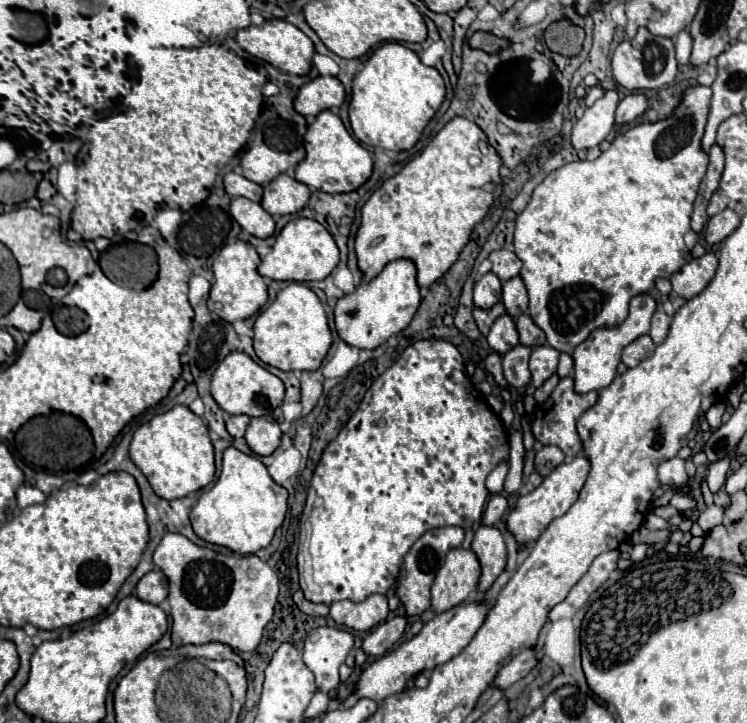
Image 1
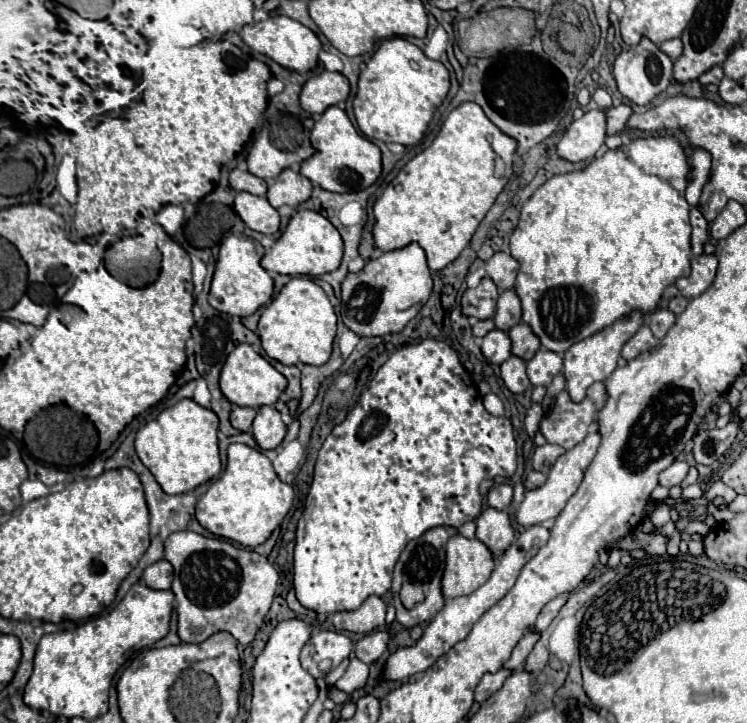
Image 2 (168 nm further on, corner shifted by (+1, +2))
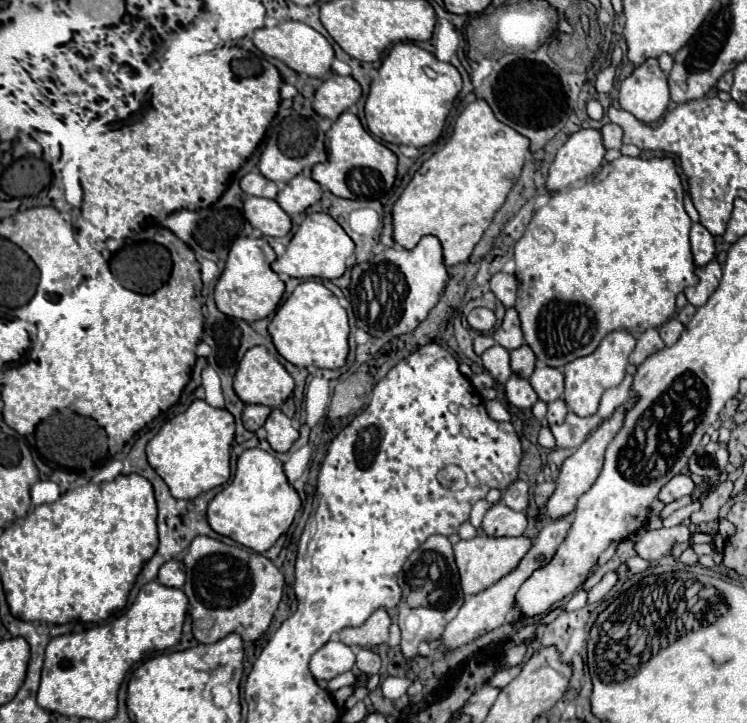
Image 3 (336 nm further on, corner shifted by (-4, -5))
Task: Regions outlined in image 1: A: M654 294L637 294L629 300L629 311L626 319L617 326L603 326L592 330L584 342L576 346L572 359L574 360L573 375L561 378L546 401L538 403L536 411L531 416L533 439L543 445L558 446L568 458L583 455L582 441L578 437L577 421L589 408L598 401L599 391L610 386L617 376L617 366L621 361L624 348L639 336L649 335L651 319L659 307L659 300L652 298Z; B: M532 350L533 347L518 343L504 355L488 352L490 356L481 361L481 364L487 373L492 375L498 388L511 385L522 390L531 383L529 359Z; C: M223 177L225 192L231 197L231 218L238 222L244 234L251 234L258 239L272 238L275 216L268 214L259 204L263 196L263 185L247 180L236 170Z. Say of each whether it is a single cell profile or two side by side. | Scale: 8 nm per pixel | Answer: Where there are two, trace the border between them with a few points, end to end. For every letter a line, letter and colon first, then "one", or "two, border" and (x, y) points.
A: two, border (572, 376), (572, 386), (578, 393), (586, 393), (590, 390), (598, 391)
B: two, border (502, 355), (502, 375), (509, 384)
C: two, border (231, 199), (234, 196), (242, 196), (258, 203)

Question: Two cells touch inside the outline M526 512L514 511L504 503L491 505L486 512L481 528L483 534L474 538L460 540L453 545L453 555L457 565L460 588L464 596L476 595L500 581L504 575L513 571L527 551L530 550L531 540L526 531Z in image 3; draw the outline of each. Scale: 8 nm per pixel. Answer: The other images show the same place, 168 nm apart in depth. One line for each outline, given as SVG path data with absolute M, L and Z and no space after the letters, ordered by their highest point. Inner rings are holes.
M498 502L491 505L486 512L481 528L483 534L489 537L516 537L525 536L526 512L514 511L504 503Z
M486 534L474 538L460 540L453 545L453 555L457 565L460 588L464 596L476 595L500 581L504 575L513 571L527 551L530 550L531 540L528 534L516 537L489 537Z

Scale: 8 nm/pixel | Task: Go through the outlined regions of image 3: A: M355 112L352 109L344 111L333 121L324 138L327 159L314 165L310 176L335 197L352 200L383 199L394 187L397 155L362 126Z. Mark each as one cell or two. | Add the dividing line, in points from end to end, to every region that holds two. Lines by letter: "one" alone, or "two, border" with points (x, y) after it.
A: one

